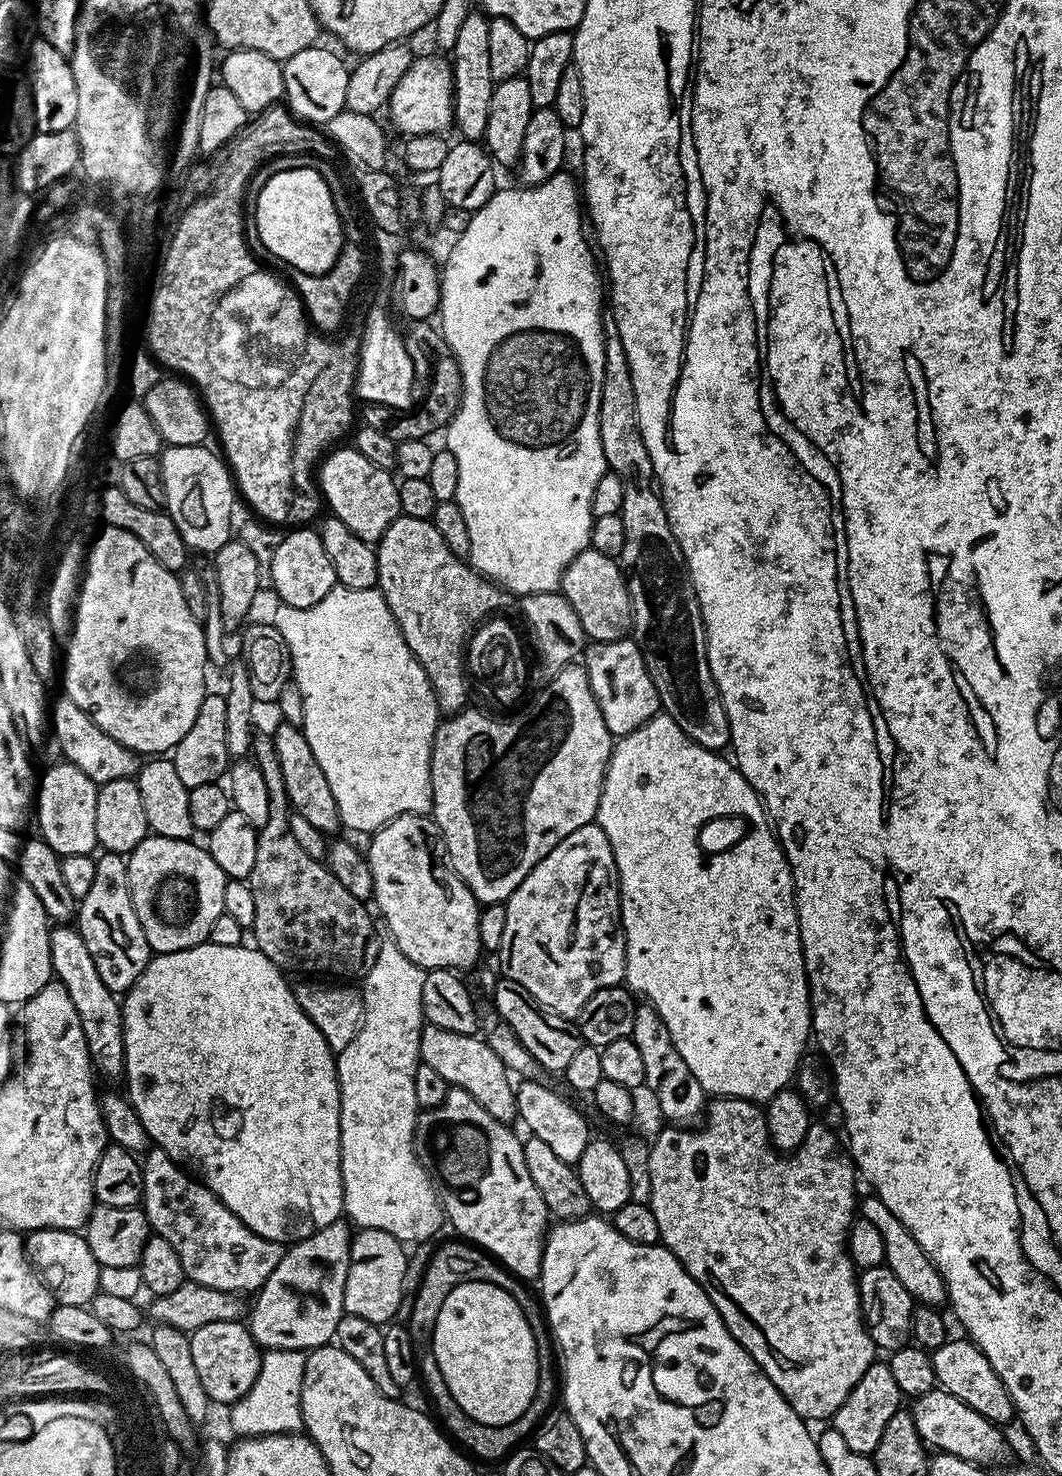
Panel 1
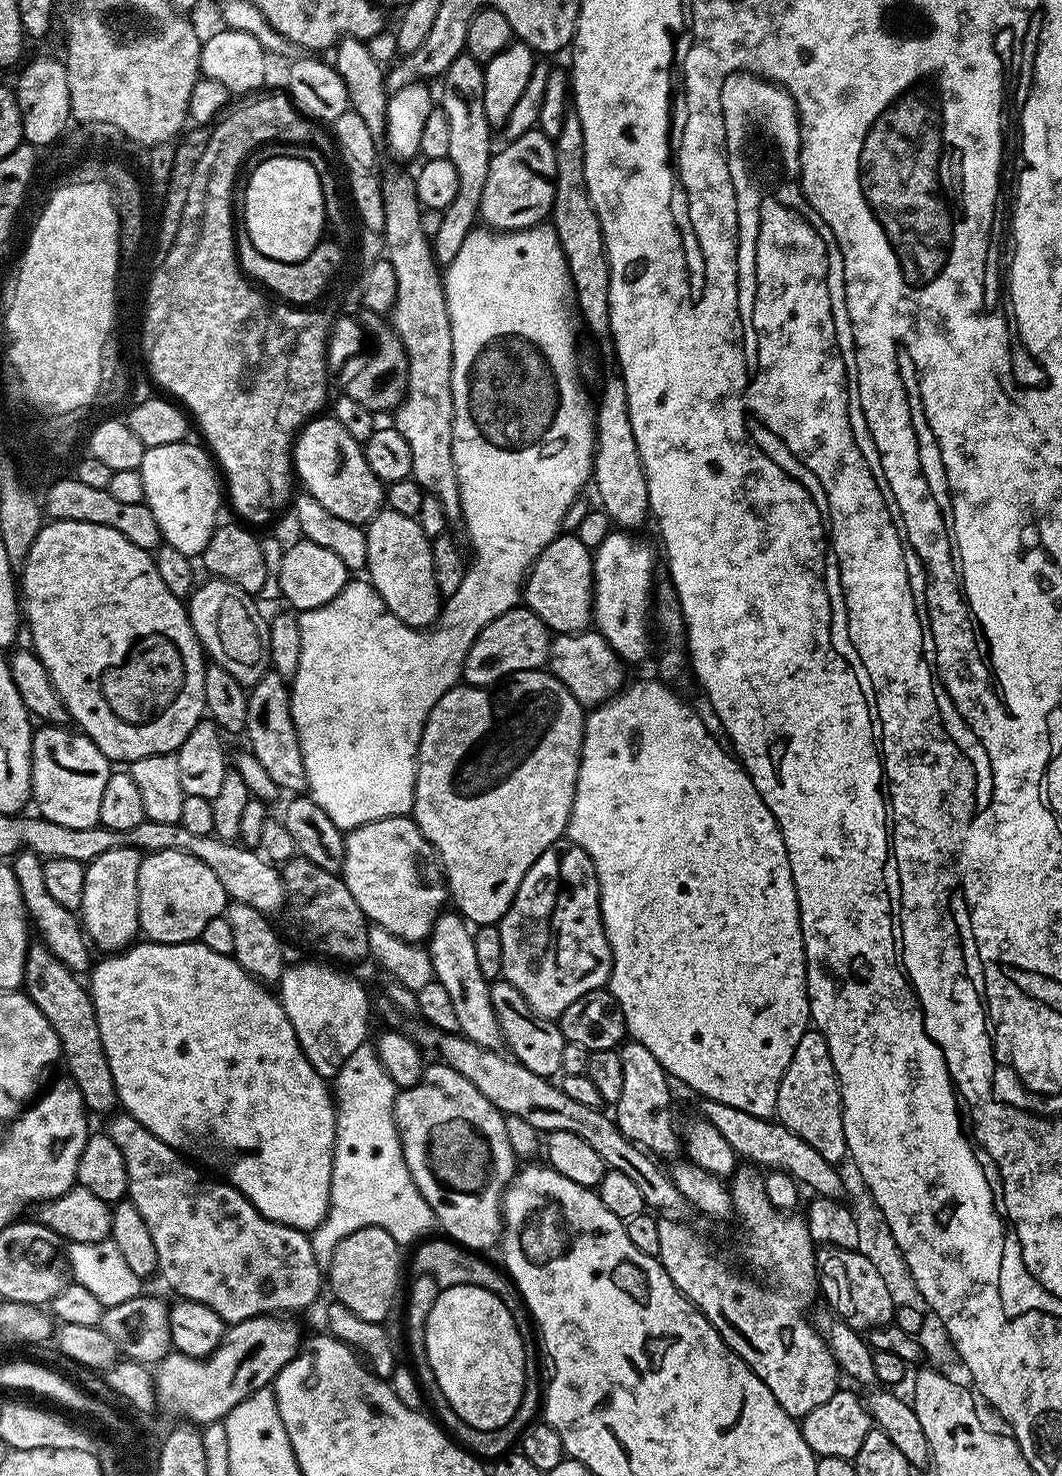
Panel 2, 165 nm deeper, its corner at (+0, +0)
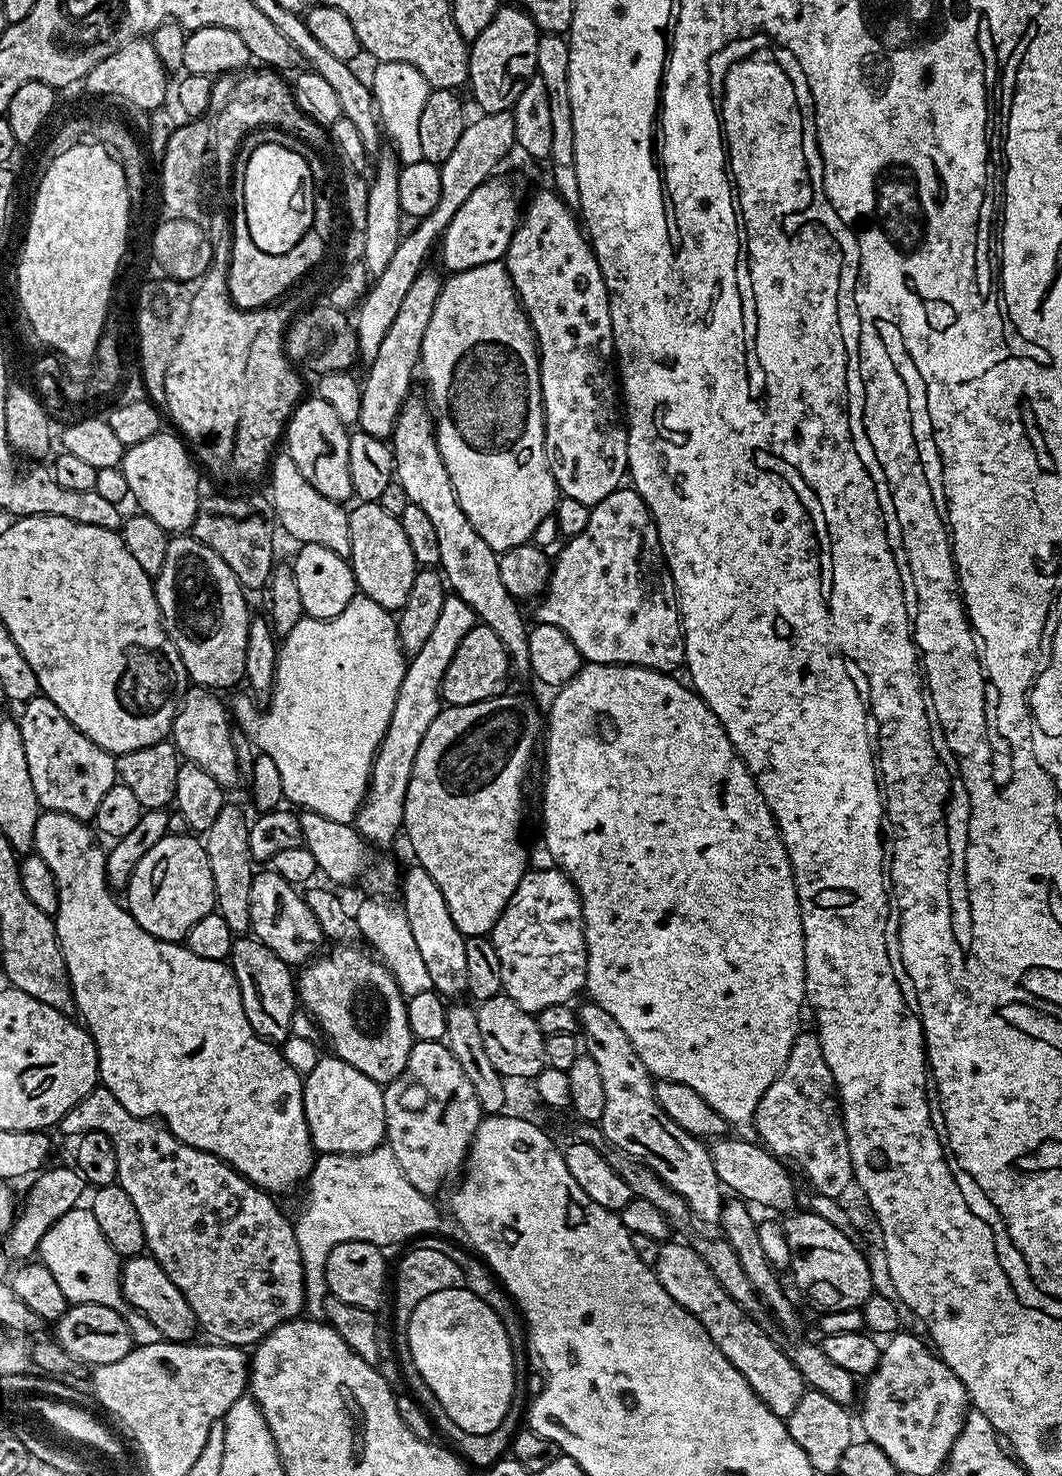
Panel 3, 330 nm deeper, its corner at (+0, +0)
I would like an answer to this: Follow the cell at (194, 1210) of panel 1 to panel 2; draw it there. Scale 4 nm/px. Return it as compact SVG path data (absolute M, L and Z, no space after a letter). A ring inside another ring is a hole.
M116 1114L109 1120L108 1137L122 1150L126 1162L127 1199L142 1214L142 1222L146 1222L150 1238L154 1238L159 1279L164 1279L177 1297L210 1306L228 1326L255 1316L296 1314L292 1312L300 1312L315 1302L320 1280L322 1284L322 1265L314 1258L309 1233L266 1219L234 1185L207 1180L191 1159L150 1134L133 1116Z

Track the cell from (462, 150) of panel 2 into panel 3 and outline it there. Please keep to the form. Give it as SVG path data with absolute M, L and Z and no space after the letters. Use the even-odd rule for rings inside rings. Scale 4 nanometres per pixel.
M425 266L414 278L410 290L398 305L398 314L386 333L386 339L378 350L378 358L367 365L368 377L363 377L360 393L362 394L362 410L360 411L359 431L373 435L383 441L391 437L400 407L409 399L412 388L412 375L417 375L422 350L422 338L426 338L426 326L430 326L430 318L434 314L434 306L438 306L440 291L444 288L441 273L435 272L432 266Z

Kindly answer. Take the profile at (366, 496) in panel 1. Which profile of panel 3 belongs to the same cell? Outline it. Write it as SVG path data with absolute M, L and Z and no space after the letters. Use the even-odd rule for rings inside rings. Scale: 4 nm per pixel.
M304 398L296 405L286 425L286 454L294 458L294 466L302 470L302 478L326 498L337 502L353 499L350 478L350 442L349 429L334 414L331 406L326 406L318 398Z

